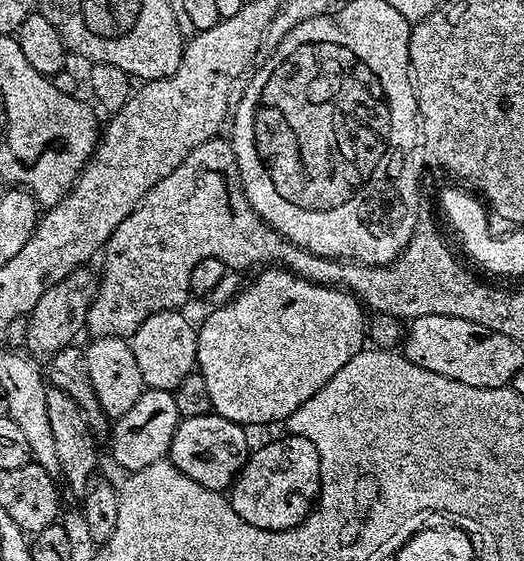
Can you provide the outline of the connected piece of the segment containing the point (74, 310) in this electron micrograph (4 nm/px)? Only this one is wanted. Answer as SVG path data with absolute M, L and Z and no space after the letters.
M82 266L76 272L63 278L58 284L53 284L39 302L35 302L32 312L29 313L29 329L25 339L25 348L33 358L48 358L54 356L60 348L70 347L73 340L86 327L85 319L89 307L97 293L98 277L89 273L88 267Z

